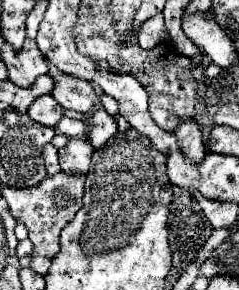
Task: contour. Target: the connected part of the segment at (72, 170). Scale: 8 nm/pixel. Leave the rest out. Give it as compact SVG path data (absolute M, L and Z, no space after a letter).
M69 139L69 143L59 149L61 169L69 175L87 175L91 165L93 147L85 143L85 139Z

